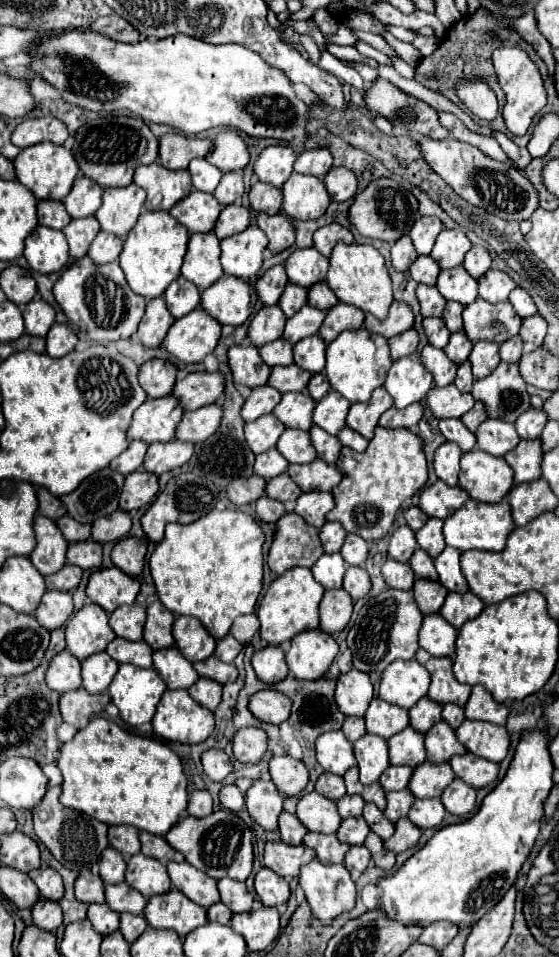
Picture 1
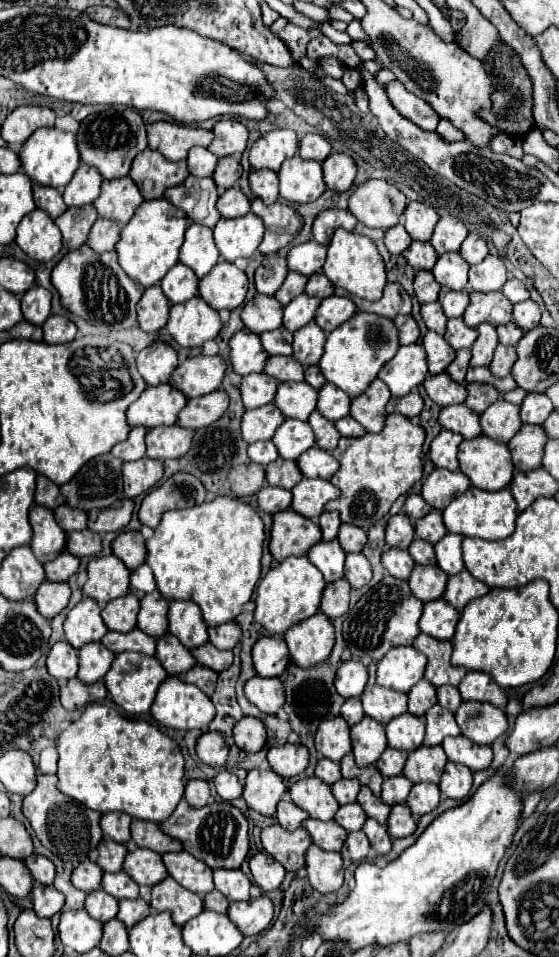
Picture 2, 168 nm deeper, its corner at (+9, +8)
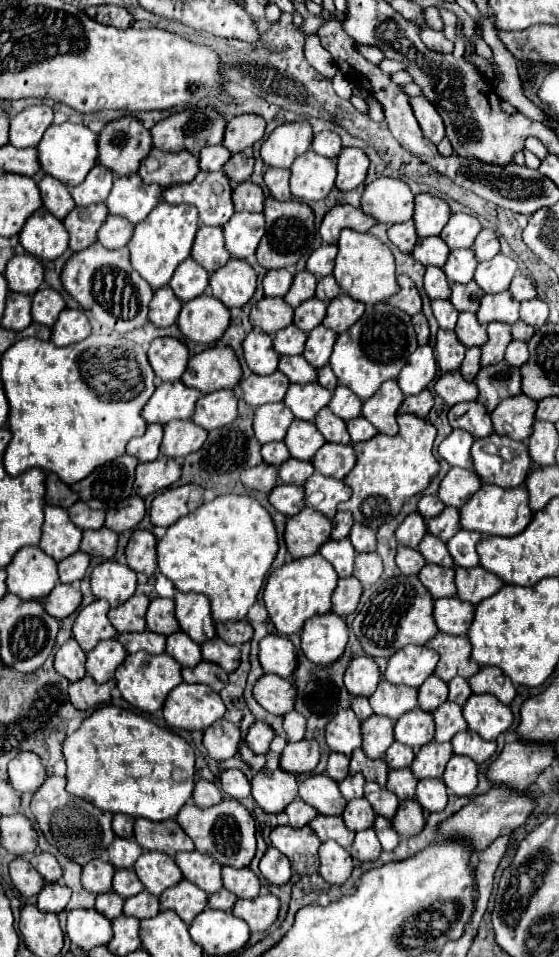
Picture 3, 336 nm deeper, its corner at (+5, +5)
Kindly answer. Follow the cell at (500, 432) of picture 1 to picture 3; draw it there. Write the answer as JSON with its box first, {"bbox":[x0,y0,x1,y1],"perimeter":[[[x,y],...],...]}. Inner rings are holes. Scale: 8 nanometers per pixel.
{"bbox":[492,394,538,440],"perimeter":[[[518,394],[514,398],[502,400],[492,412],[494,432],[500,436],[508,436],[512,440],[526,440],[532,436],[534,412],[538,402],[528,398],[526,394]]]}

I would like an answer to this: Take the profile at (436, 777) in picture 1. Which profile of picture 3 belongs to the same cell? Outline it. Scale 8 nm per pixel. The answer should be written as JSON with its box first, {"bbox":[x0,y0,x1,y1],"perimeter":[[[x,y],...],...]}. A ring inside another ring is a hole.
{"bbox":[412,742,452,780],"perimeter":[[[430,742],[422,746],[412,762],[412,772],[418,780],[422,778],[442,778],[442,772],[452,756],[452,744],[444,742]]]}

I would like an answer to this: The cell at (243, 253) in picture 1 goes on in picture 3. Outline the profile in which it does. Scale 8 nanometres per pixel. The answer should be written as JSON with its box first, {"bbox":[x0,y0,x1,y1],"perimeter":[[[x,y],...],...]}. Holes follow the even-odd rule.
{"bbox":[224,212,264,258],"perimeter":[[[236,212],[224,226],[226,248],[234,258],[248,258],[264,236],[264,214]]]}

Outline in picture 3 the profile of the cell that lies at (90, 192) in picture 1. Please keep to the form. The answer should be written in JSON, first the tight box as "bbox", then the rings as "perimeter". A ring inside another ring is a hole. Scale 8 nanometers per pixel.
{"bbox":[70,164,114,206],"perimeter":[[[96,164],[88,172],[86,180],[70,190],[76,206],[90,206],[90,204],[104,202],[106,196],[110,194],[112,178],[114,176],[112,176],[112,172],[108,168],[102,168],[102,164]]]}

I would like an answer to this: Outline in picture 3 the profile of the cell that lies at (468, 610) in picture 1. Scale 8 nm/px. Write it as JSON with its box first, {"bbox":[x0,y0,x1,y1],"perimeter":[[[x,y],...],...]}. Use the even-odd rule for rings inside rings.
{"bbox":[456,566,504,606],"perimeter":[[[482,566],[474,568],[456,568],[456,588],[458,598],[472,602],[474,606],[484,598],[492,596],[504,586],[504,580],[492,572],[484,572]]]}

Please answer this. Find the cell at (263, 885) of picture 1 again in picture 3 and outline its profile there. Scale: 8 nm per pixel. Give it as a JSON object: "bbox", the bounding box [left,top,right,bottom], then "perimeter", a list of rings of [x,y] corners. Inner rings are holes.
{"bbox":[260,846,292,884],"perimeter":[[[270,846],[266,850],[266,854],[262,856],[260,872],[264,874],[264,878],[270,884],[286,884],[292,878],[292,870],[290,870],[288,858],[282,852],[278,852],[274,846]]]}

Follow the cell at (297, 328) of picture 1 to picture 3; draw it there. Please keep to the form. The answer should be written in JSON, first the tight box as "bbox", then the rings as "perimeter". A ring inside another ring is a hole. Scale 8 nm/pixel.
{"bbox":[294,296,326,332],"perimeter":[[[316,296],[302,302],[296,310],[294,310],[294,324],[304,330],[304,332],[310,332],[314,330],[318,324],[322,324],[326,316],[326,302],[318,300]]]}

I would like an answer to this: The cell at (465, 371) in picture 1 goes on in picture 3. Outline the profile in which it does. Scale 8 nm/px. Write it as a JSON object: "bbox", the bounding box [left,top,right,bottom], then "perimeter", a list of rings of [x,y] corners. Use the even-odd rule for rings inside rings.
{"bbox":[460,348,480,380],"perimeter":[[[468,348],[466,350],[466,358],[460,366],[460,372],[466,380],[474,380],[474,376],[480,370],[480,348]]]}

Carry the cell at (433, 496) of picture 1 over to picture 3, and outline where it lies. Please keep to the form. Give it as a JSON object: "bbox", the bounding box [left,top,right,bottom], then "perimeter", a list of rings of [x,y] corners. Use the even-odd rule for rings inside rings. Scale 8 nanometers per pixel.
{"bbox":[438,468,482,508],"perimeter":[[[450,468],[450,472],[440,482],[438,496],[446,506],[462,508],[480,488],[482,488],[482,480],[474,470]]]}

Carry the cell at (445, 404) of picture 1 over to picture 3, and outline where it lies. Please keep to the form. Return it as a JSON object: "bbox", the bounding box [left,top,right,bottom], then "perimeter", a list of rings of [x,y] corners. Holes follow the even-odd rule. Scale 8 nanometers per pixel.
{"bbox":[436,370,478,406],"perimeter":[[[460,370],[454,372],[444,372],[438,382],[436,382],[436,392],[446,400],[446,404],[454,406],[460,402],[468,402],[468,400],[476,400],[478,396],[478,388],[474,382],[468,382],[462,378]]]}

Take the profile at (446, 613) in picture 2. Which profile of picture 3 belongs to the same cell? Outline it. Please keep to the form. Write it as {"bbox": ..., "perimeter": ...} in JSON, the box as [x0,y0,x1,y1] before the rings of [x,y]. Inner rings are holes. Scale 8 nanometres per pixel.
{"bbox":[434,598,474,636],"perimeter":[[[438,598],[434,602],[434,620],[438,630],[454,636],[466,636],[474,620],[474,604],[454,598]]]}

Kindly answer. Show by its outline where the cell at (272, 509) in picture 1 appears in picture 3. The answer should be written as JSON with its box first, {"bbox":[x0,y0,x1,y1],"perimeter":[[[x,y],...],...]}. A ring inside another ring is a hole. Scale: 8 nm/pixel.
{"bbox":[270,484,304,516],"perimeter":[[[278,484],[270,494],[270,504],[286,516],[294,516],[304,508],[304,488],[294,484]]]}

